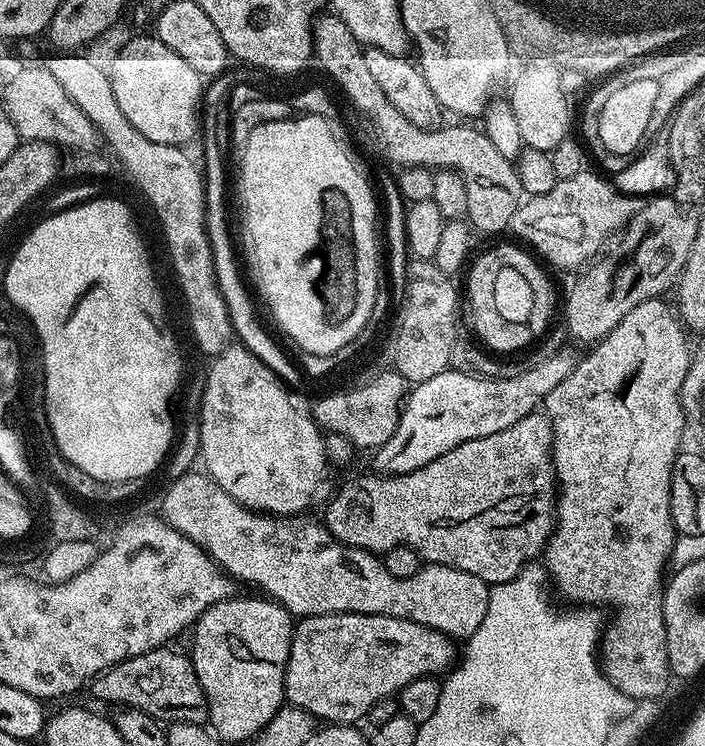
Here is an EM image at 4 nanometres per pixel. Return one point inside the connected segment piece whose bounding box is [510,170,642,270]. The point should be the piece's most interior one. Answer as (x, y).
(579, 216)

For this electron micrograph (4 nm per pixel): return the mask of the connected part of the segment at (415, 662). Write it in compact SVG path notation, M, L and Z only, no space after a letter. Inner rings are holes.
M335 612L329 616L305 616L295 625L288 665L284 671L284 694L289 705L306 710L329 725L355 725L383 696L396 696L410 682L423 676L439 677L457 663L458 648L446 634L413 620L393 616L367 616Z

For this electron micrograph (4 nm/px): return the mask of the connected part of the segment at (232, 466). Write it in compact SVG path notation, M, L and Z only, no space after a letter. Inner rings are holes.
M233 342L228 348L222 350L217 356L211 357L208 368L208 381L203 381L203 395L198 401L200 407L200 419L198 425L200 428L200 450L199 459L203 462L203 471L211 476L214 482L218 482L218 486L222 486L222 490L226 490L226 494L230 494L230 498L234 498L234 502L238 502L243 508L248 508L252 512L263 512L273 516L294 516L297 514L307 513L308 508L312 508L315 504L323 505L325 501L333 495L334 487L332 488L332 476L328 473L330 469L330 461L327 450L325 448L326 440L322 435L322 428L311 415L296 405L296 400L283 388L281 381L278 379L275 372L267 363L263 364L254 353L248 348L243 348L239 342Z

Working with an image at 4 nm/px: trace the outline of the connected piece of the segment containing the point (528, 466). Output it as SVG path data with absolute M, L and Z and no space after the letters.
M539 411L532 412L522 422L514 422L506 430L498 430L498 434L486 434L486 438L474 438L470 442L462 442L462 446L454 446L450 454L442 454L442 458L434 458L426 466L414 470L410 474L401 476L390 476L387 474L371 474L372 476L360 476L357 480L352 480L344 489L337 491L335 495L327 501L323 509L323 523L326 525L328 533L339 540L342 544L348 544L352 548L360 548L363 552L373 554L383 554L394 550L403 544L407 548L413 548L420 554L421 561L429 564L445 564L458 570L466 570L466 574L474 574L482 578L490 586L510 582L523 568L527 568L543 553L548 546L548 539L552 537L554 531L554 521L556 518L556 502L558 499L558 485L556 483L556 469L552 467L552 423L548 417Z

